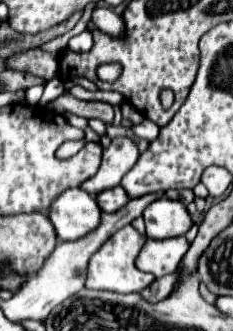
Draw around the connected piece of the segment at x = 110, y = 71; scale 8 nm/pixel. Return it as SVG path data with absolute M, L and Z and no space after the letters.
M118 63L103 64L97 70L98 77L103 81L113 82L122 71L122 66Z

